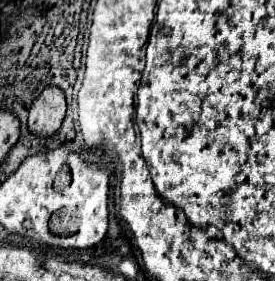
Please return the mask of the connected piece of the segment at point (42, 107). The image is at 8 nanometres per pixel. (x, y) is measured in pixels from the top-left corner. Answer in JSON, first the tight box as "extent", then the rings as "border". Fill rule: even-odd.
{"extent":[28,86,66,138],"border":[[[50,86],[34,100],[28,116],[28,128],[34,136],[48,138],[58,132],[64,116],[66,116],[64,92],[56,86]]]}

